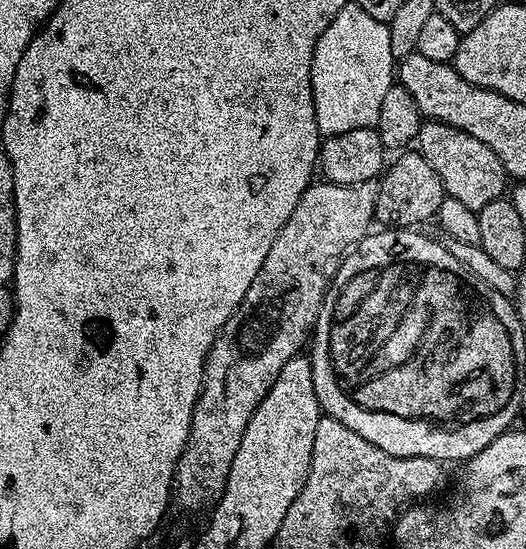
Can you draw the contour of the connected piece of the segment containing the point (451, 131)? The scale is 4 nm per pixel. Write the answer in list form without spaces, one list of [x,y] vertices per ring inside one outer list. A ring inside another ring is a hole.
[[[425,119],[415,143],[420,155],[426,158],[426,162],[430,162],[430,166],[434,166],[434,174],[442,178],[442,186],[449,197],[479,210],[486,206],[486,202],[494,202],[505,195],[504,187],[510,184],[510,177],[504,171],[502,162],[498,162],[498,154],[494,154],[486,142],[478,142],[478,138],[449,124]]]

